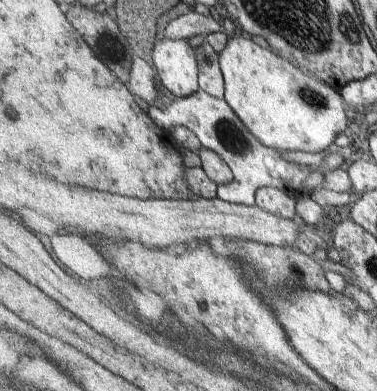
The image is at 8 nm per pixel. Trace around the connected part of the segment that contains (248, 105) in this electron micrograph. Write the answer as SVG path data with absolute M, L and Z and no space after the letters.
M237 31L220 54L220 63L225 77L224 99L265 147L278 152L320 153L330 149L355 117L326 83L308 77L290 61Z

